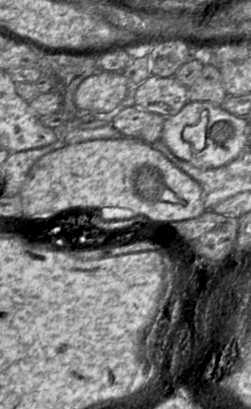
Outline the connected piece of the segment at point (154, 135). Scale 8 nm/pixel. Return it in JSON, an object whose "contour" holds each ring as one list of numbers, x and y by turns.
{"contour":[[132,106,115,116,111,125,124,137,152,144,161,139,164,121,158,114]]}

